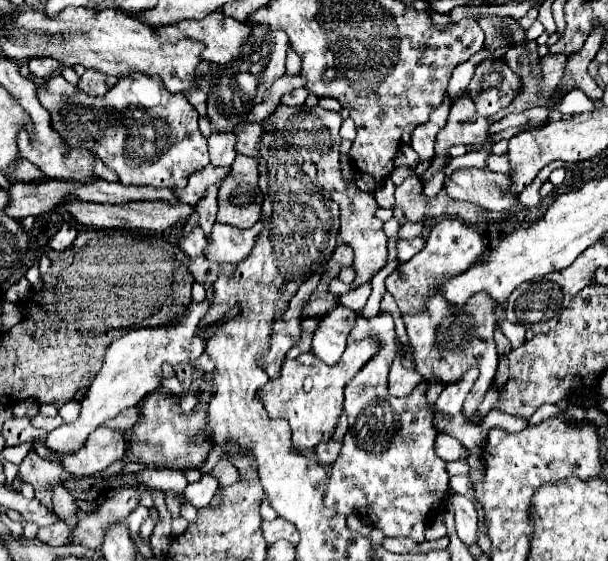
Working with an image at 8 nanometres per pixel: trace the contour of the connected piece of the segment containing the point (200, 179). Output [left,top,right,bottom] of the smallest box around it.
[171,166,229,206]

